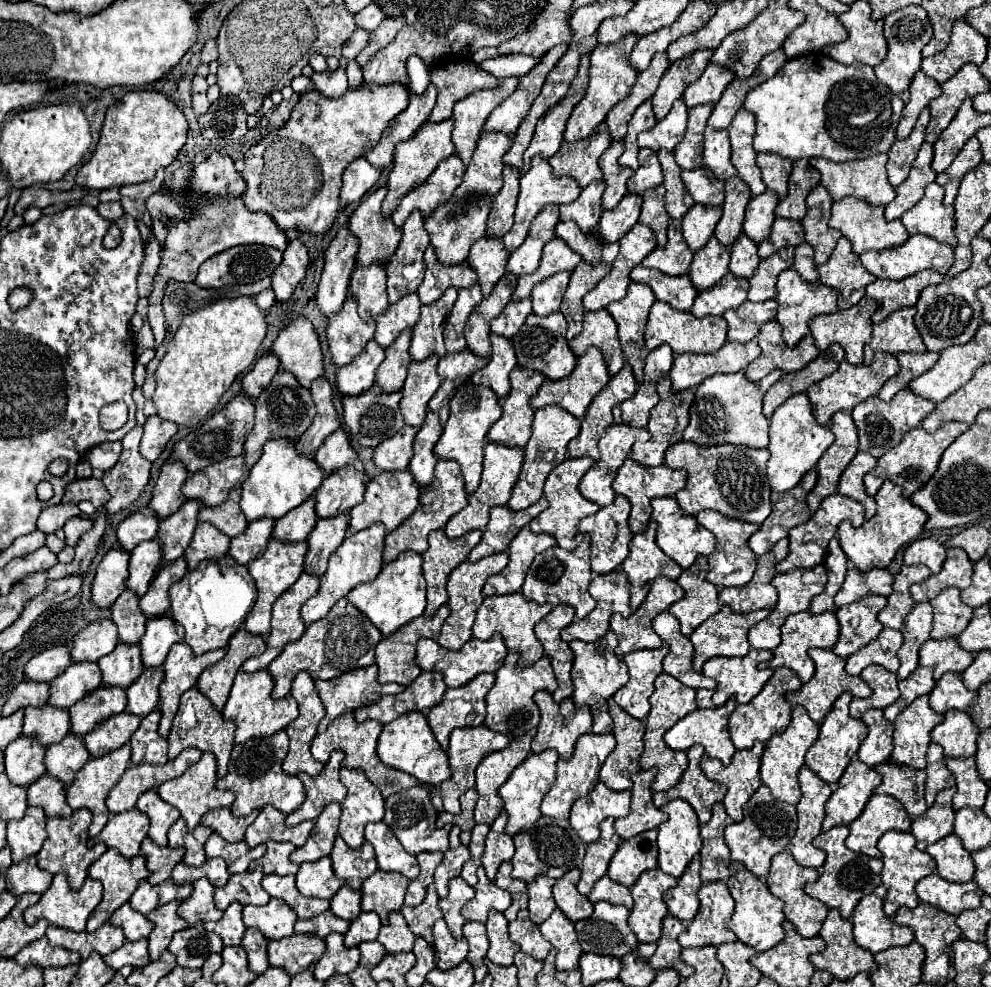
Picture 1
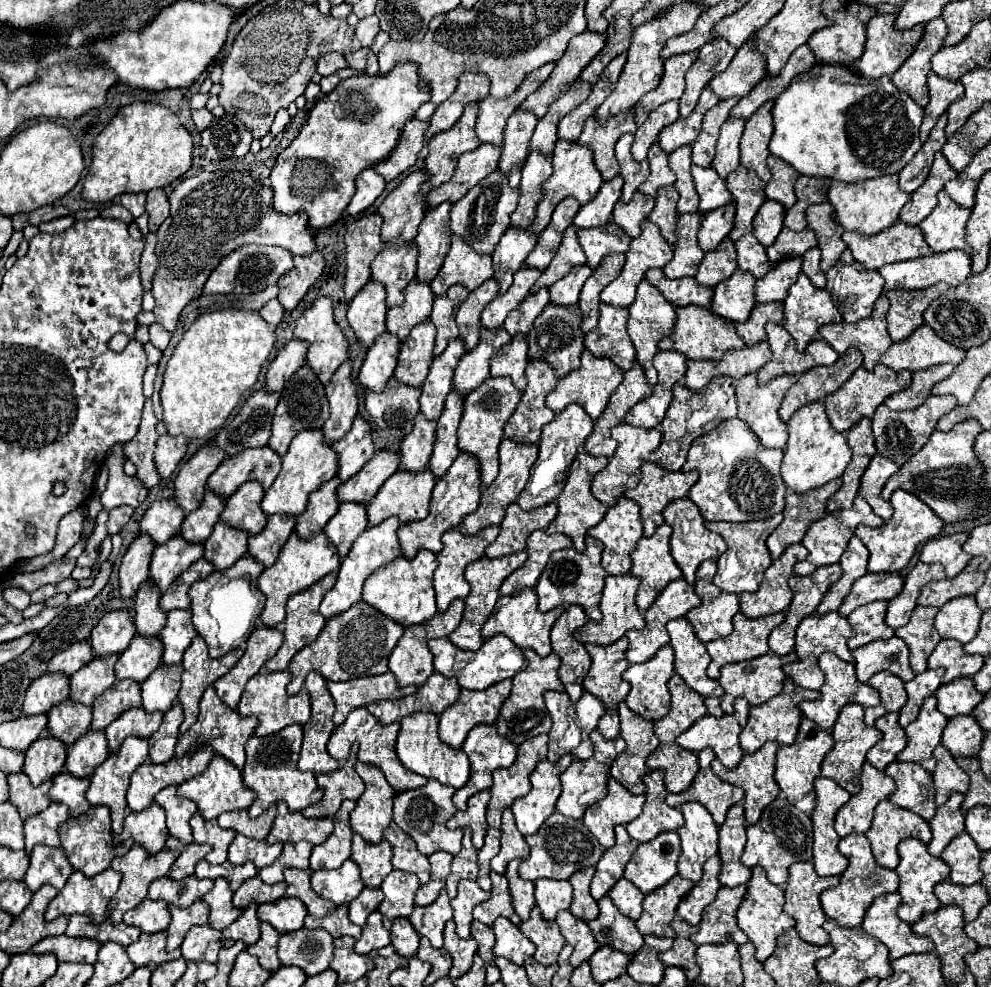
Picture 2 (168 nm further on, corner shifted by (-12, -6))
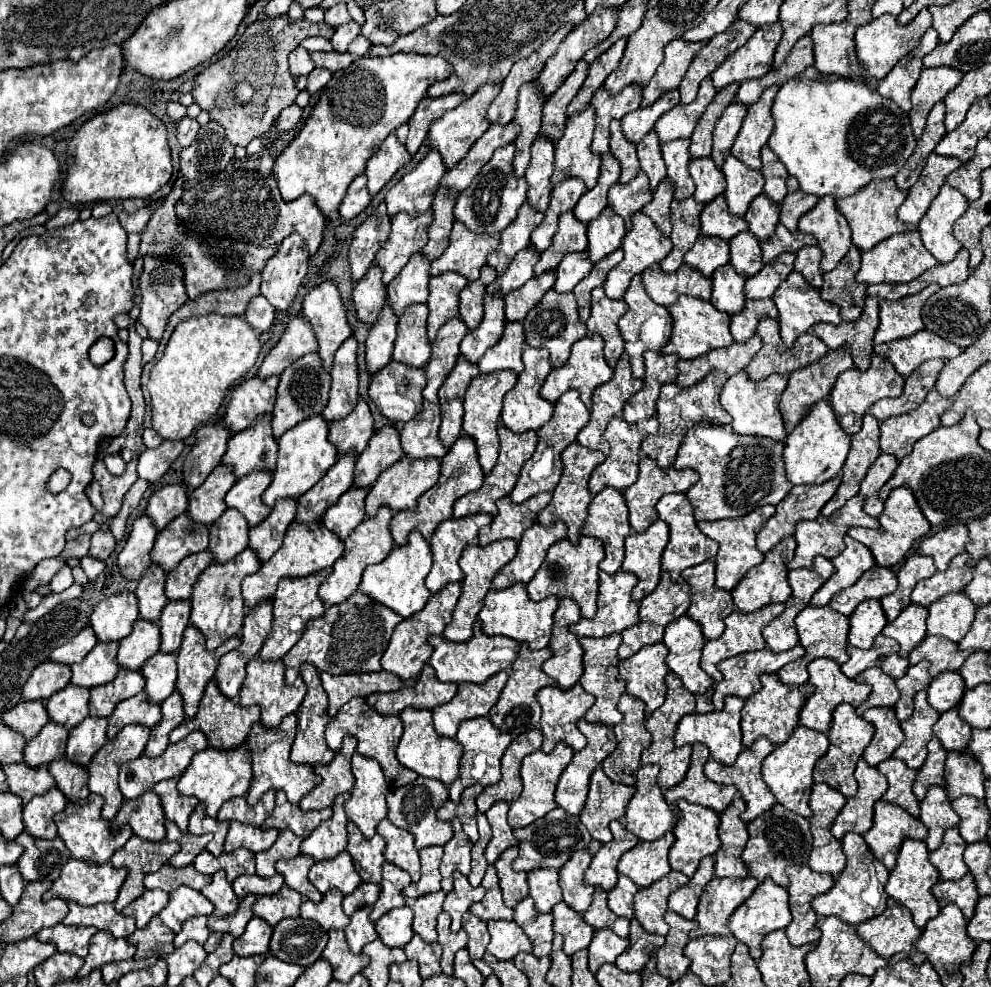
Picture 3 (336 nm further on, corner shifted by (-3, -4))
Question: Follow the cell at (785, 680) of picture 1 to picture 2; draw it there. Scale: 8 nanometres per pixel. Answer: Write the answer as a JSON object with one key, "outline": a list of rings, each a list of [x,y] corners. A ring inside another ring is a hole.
{"outline":[[[790,678],[784,680],[782,686],[782,692],[776,694],[772,700],[760,704],[760,706],[754,706],[750,708],[750,718],[748,718],[748,724],[746,728],[742,730],[740,734],[740,744],[744,748],[744,752],[756,752],[764,746],[764,742],[768,740],[774,740],[778,744],[792,744],[794,738],[796,738],[796,732],[798,732],[798,726],[802,722],[802,712],[798,708],[798,704],[802,700],[814,700],[820,696],[818,690],[800,690],[800,686],[796,686]]]}

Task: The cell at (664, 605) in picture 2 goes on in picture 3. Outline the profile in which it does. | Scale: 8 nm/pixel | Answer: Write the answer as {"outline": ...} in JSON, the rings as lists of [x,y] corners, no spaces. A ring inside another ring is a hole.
{"outline":[[[663,570],[663,572],[661,572],[661,582],[659,582],[659,586],[657,586],[649,596],[645,596],[645,598],[641,600],[641,604],[639,604],[639,620],[641,620],[641,622],[621,632],[623,642],[621,642],[619,650],[617,650],[619,658],[621,658],[621,660],[631,658],[631,656],[637,654],[643,646],[661,642],[661,640],[663,640],[663,630],[665,630],[665,626],[667,626],[669,622],[677,620],[679,616],[683,616],[683,614],[687,612],[689,602],[691,602],[691,586],[689,586],[685,580],[673,582],[671,576]]]}

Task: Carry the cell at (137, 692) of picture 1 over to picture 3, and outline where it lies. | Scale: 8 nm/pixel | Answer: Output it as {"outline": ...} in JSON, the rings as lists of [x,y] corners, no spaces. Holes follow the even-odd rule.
{"outline":[[[157,652],[143,664],[141,674],[145,678],[147,700],[153,704],[161,704],[175,690],[177,654]]]}

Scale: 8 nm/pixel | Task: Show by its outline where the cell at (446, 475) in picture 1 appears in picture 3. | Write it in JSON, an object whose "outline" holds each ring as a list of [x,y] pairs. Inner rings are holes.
{"outline":[[[461,436],[457,442],[455,442],[455,448],[451,448],[447,452],[447,456],[443,458],[441,462],[441,476],[437,480],[437,484],[433,488],[429,488],[425,494],[421,494],[421,498],[417,500],[417,508],[415,510],[407,510],[407,512],[395,512],[393,514],[393,520],[391,520],[391,536],[395,540],[395,544],[403,546],[407,544],[407,536],[413,532],[413,530],[419,530],[423,534],[425,540],[431,538],[431,534],[435,532],[435,528],[451,518],[451,512],[453,512],[453,504],[457,498],[469,494],[469,492],[475,492],[479,490],[483,484],[483,472],[481,472],[481,466],[479,466],[479,460],[477,460],[477,448],[475,448],[475,442],[469,438],[469,436]]]}

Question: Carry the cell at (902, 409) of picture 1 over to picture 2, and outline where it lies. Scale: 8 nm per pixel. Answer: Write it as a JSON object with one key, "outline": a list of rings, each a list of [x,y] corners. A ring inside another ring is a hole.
{"outline":[[[930,396],[922,406],[914,408],[914,410],[906,410],[906,412],[896,412],[896,410],[890,410],[888,406],[880,404],[876,414],[872,416],[872,432],[876,438],[878,454],[896,464],[904,464],[928,442],[930,434],[936,430],[936,422],[956,406],[958,406],[958,402],[954,396]]]}

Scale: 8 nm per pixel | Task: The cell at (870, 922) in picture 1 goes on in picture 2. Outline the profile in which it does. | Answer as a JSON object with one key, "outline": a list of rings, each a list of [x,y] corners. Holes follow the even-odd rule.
{"outline":[[[884,894],[878,896],[866,912],[862,922],[862,930],[878,938],[890,952],[890,958],[902,958],[906,954],[928,954],[934,952],[932,940],[916,936],[912,926],[902,922],[896,914],[900,906],[900,894]]]}

